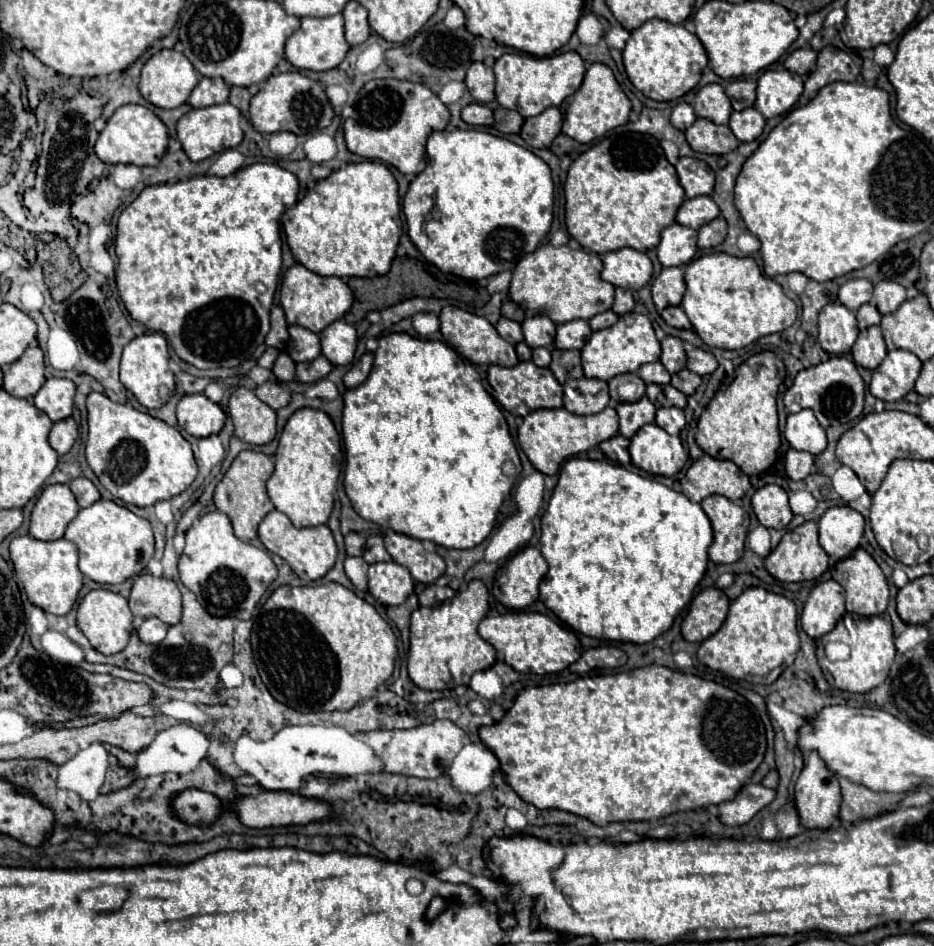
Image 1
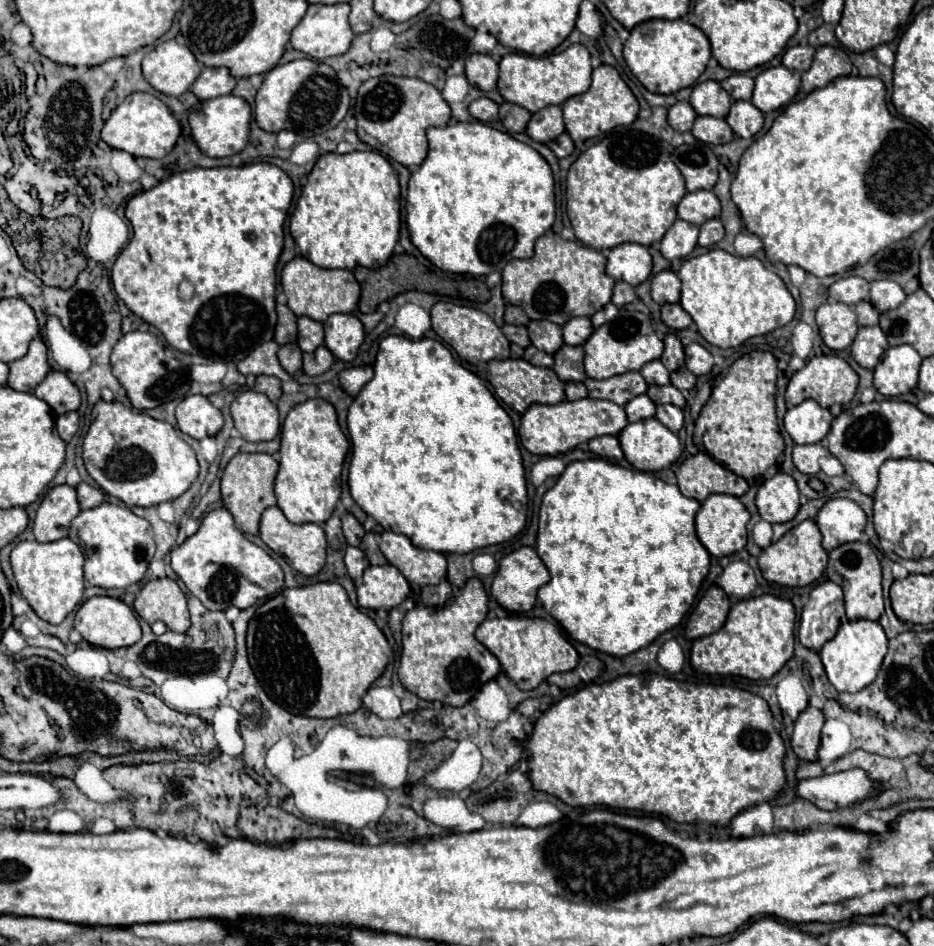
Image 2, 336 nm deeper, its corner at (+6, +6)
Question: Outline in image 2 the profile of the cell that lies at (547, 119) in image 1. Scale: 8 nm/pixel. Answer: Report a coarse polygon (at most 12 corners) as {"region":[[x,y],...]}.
{"region":[[561,106],[531,116],[527,134],[549,144],[563,132]]}

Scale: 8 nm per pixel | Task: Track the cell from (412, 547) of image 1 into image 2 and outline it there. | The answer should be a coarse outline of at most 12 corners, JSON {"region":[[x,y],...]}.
{"region":[[383,532],[379,548],[409,584],[435,586],[447,576],[441,552]]}

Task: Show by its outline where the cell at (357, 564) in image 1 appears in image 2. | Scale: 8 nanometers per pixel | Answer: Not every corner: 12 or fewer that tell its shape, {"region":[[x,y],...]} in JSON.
{"region":[[349,546],[345,566],[353,580],[369,566],[359,548]]}

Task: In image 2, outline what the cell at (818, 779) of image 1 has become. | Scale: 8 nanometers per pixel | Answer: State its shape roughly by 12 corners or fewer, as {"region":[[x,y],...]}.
{"region":[[807,706],[795,720],[791,748],[817,760],[823,712]]}

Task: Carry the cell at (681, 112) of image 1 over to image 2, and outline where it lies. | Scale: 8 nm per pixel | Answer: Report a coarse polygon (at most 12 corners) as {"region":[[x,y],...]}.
{"region":[[689,102],[669,108],[667,122],[677,132],[693,128],[695,110]]}

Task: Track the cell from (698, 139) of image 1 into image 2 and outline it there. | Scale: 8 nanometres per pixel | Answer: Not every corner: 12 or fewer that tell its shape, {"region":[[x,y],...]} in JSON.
{"region":[[697,116],[691,134],[727,144],[733,130],[723,118]]}

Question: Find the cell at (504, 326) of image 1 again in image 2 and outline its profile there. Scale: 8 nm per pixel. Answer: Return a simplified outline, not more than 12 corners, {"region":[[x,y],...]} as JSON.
{"region":[[503,326],[509,342],[527,348],[531,344],[525,326]]}

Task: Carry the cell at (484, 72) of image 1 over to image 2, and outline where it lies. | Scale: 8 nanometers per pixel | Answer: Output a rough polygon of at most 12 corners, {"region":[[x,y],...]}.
{"region":[[471,54],[465,76],[487,92],[497,86],[499,68],[489,54]]}

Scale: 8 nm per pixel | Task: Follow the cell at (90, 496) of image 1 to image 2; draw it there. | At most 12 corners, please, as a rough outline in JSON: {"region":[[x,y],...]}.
{"region":[[81,482],[77,486],[81,510],[105,500],[99,488]]}

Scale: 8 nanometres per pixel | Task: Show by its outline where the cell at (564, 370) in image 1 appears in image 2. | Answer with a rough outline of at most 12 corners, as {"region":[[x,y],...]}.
{"region":[[565,344],[553,370],[563,382],[583,382],[583,348]]}

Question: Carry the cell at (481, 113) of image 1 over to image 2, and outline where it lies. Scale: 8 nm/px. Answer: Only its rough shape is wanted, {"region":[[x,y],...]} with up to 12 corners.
{"region":[[491,98],[471,102],[469,112],[481,122],[499,118]]}

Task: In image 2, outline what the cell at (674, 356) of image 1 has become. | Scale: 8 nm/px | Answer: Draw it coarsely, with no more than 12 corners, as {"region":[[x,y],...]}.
{"region":[[675,334],[665,336],[661,362],[669,372],[685,364],[683,344]]}

